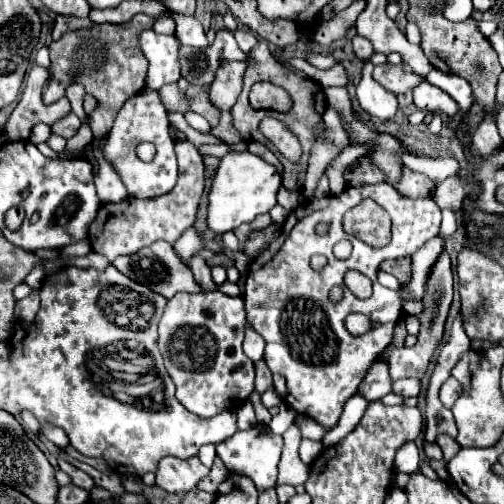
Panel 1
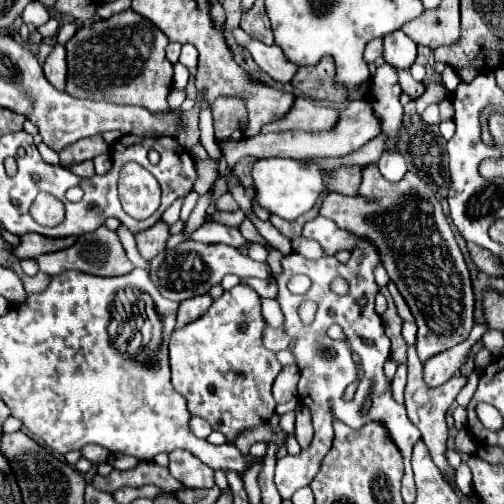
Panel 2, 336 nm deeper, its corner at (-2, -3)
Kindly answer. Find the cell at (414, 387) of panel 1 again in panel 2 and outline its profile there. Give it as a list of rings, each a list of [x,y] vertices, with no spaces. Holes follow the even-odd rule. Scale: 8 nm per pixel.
[[[481,323],[481,325],[475,325],[475,329],[473,329],[473,333],[469,335],[467,341],[451,347],[449,351],[443,351],[443,353],[431,357],[431,359],[425,363],[425,367],[423,367],[423,379],[425,379],[425,383],[427,383],[429,387],[439,387],[439,385],[443,385],[447,379],[451,379],[451,377],[459,371],[461,361],[463,361],[463,357],[467,355],[467,351],[471,349],[471,345],[473,345],[475,341],[479,341],[479,337],[481,337],[483,333],[485,333],[485,325],[483,325],[483,323]]]

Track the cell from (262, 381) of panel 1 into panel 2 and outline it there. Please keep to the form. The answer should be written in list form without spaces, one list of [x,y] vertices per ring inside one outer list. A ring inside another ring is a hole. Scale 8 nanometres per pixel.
[[[295,365],[283,367],[273,383],[275,401],[285,403],[285,401],[297,399],[297,381],[299,381],[299,369]]]

